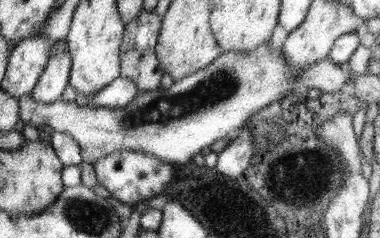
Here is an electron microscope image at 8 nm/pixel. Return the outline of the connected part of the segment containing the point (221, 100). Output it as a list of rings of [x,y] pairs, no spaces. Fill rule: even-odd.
[[[269,40],[249,52],[222,53],[214,62],[202,70],[197,70],[190,76],[173,81],[168,89],[158,88],[153,91],[140,91],[139,95],[128,106],[120,108],[96,107],[92,104],[78,105],[76,101],[57,100],[52,104],[40,104],[31,94],[19,98],[20,118],[34,127],[41,129],[50,126],[55,131],[65,132],[72,136],[81,148],[83,162],[93,165],[99,158],[116,151],[135,150],[155,156],[164,162],[184,164],[191,160],[204,146],[211,146],[216,140],[225,138],[228,132],[240,130],[250,121],[252,114],[256,114],[265,106],[271,105],[290,93],[293,88],[306,86],[318,88],[322,93],[332,93],[347,90],[348,82],[353,78],[353,71],[349,65],[339,65],[329,58],[313,64],[311,68],[295,68],[285,59],[283,50],[277,52]]]

